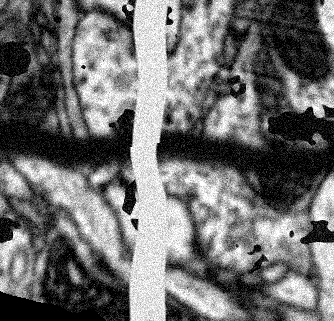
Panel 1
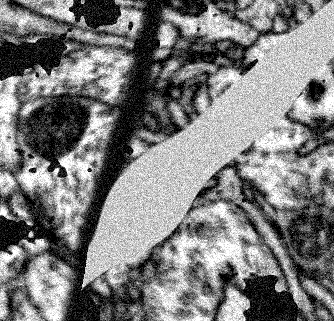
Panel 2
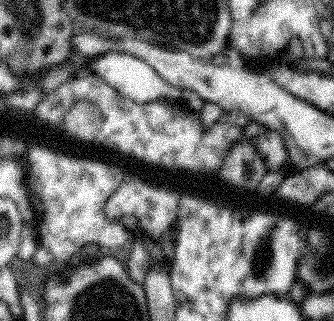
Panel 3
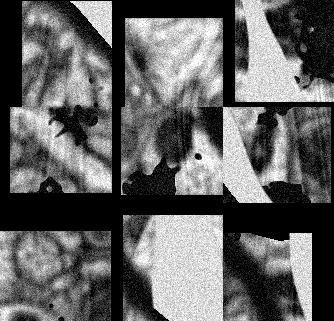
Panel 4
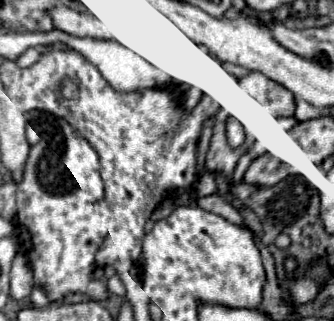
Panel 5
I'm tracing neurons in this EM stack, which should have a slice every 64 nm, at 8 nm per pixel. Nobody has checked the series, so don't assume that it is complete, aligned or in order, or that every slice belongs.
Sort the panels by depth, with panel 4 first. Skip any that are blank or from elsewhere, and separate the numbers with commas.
4, 3, 5, 1, 2

